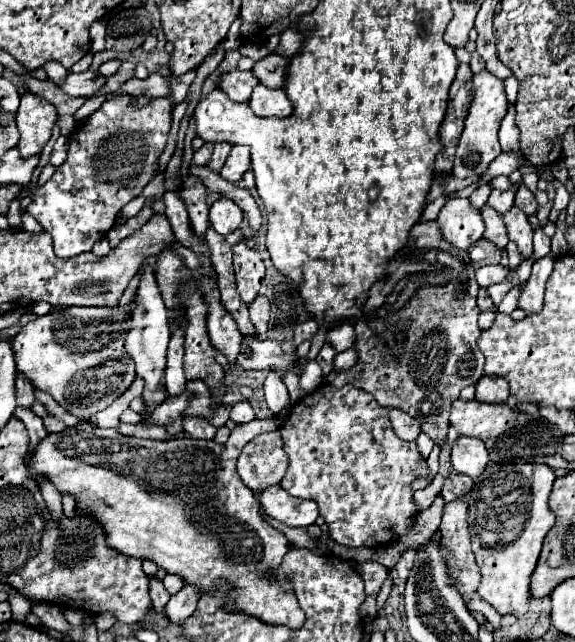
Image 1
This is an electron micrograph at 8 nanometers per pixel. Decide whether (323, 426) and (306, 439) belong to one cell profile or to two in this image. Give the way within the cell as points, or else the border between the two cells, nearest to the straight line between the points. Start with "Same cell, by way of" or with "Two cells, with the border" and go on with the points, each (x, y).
Same cell, by way of (313, 428)

